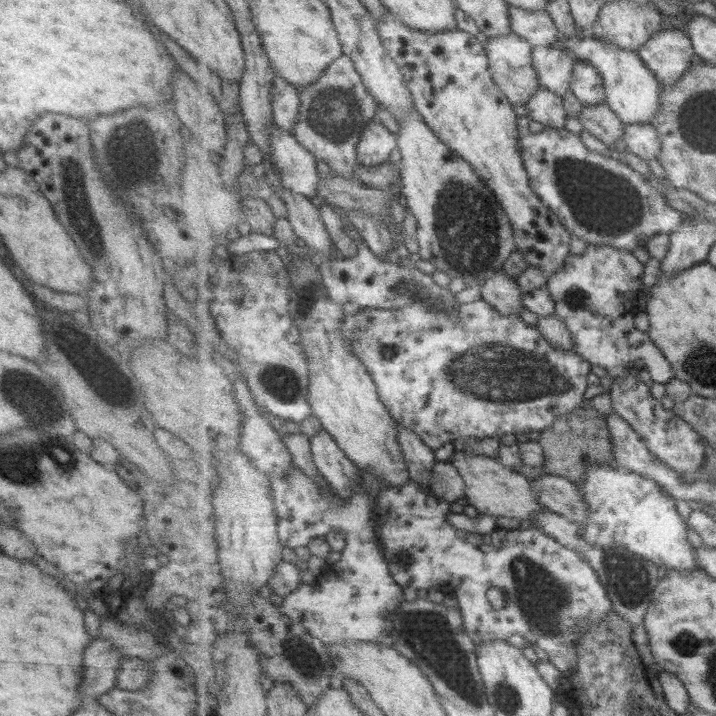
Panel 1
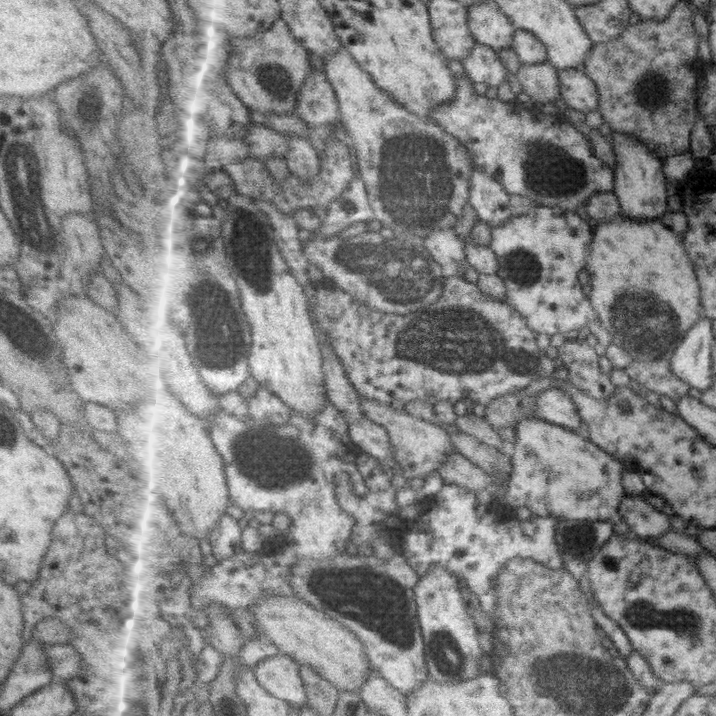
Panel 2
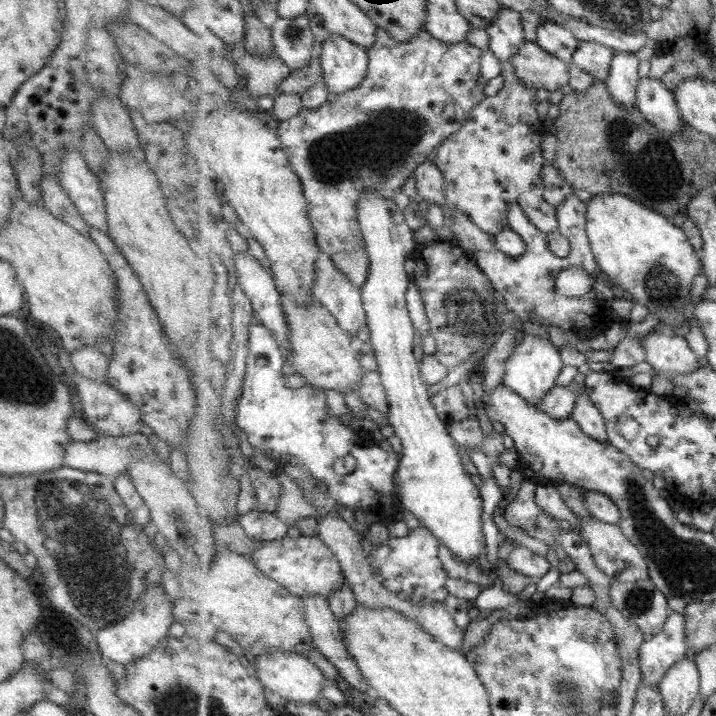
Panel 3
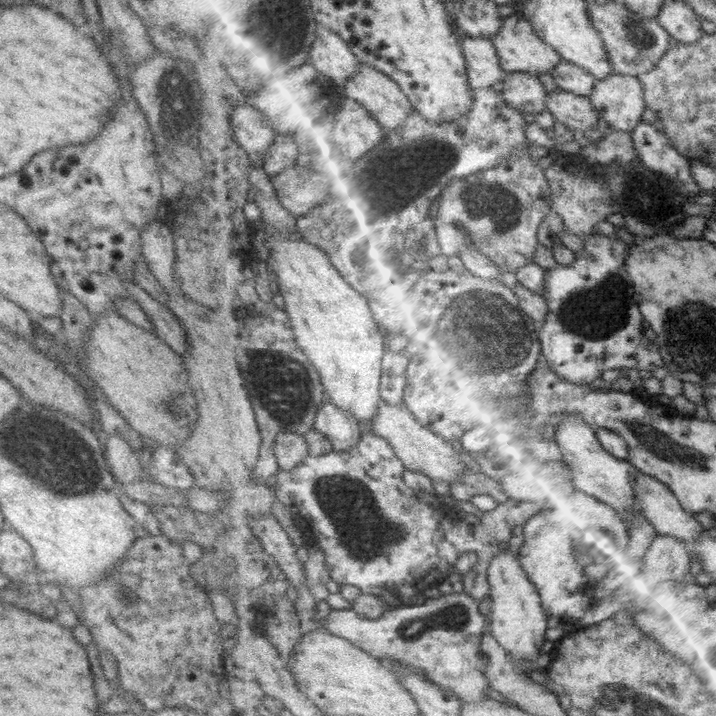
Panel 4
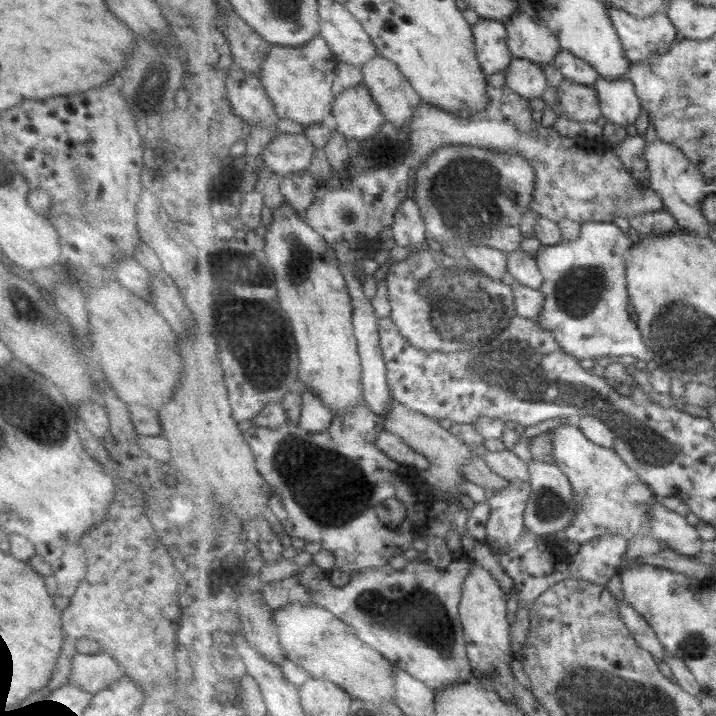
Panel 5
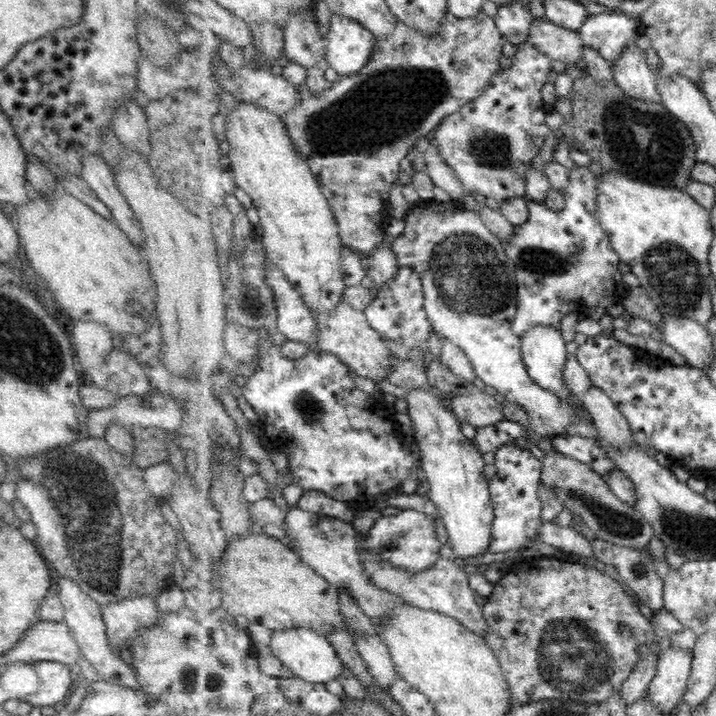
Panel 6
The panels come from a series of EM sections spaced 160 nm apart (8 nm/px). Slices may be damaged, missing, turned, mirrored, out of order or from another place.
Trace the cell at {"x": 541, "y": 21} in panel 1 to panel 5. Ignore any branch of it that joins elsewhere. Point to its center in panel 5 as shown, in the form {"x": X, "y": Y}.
{"x": 502, "y": 5}

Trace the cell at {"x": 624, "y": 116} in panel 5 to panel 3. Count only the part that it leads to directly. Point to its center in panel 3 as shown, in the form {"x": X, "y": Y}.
{"x": 592, "y": 57}

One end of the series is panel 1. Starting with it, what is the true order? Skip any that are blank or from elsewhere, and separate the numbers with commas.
1, 2, 5, 4, 6, 3

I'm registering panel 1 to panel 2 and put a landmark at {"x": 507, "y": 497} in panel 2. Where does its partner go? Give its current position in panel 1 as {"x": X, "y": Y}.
{"x": 557, "y": 526}

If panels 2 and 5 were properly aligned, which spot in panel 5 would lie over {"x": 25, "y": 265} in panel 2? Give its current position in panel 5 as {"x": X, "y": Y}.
{"x": 79, "y": 277}

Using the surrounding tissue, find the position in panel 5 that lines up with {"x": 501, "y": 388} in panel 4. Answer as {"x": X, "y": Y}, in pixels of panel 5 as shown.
{"x": 481, "y": 362}

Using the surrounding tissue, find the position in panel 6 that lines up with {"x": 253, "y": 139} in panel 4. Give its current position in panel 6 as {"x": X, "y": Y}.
{"x": 240, "y": 51}

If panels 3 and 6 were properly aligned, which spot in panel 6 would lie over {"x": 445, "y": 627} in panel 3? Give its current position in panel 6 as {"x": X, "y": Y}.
{"x": 444, "y": 591}

